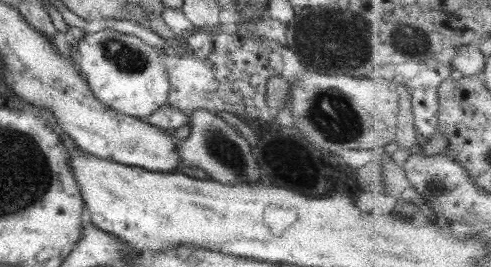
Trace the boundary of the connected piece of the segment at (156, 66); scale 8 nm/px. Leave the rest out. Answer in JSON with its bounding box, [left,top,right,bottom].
[77,27,170,119]

